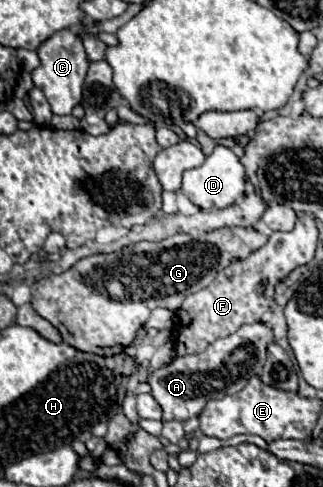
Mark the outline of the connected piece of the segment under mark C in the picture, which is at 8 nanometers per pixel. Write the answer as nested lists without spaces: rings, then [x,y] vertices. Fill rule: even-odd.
[[[71,29],[57,31],[53,37],[49,37],[39,45],[37,55],[41,59],[41,65],[31,73],[35,87],[45,93],[55,115],[71,115],[71,109],[81,101],[83,79],[89,67],[89,59],[85,55],[81,39]]]

